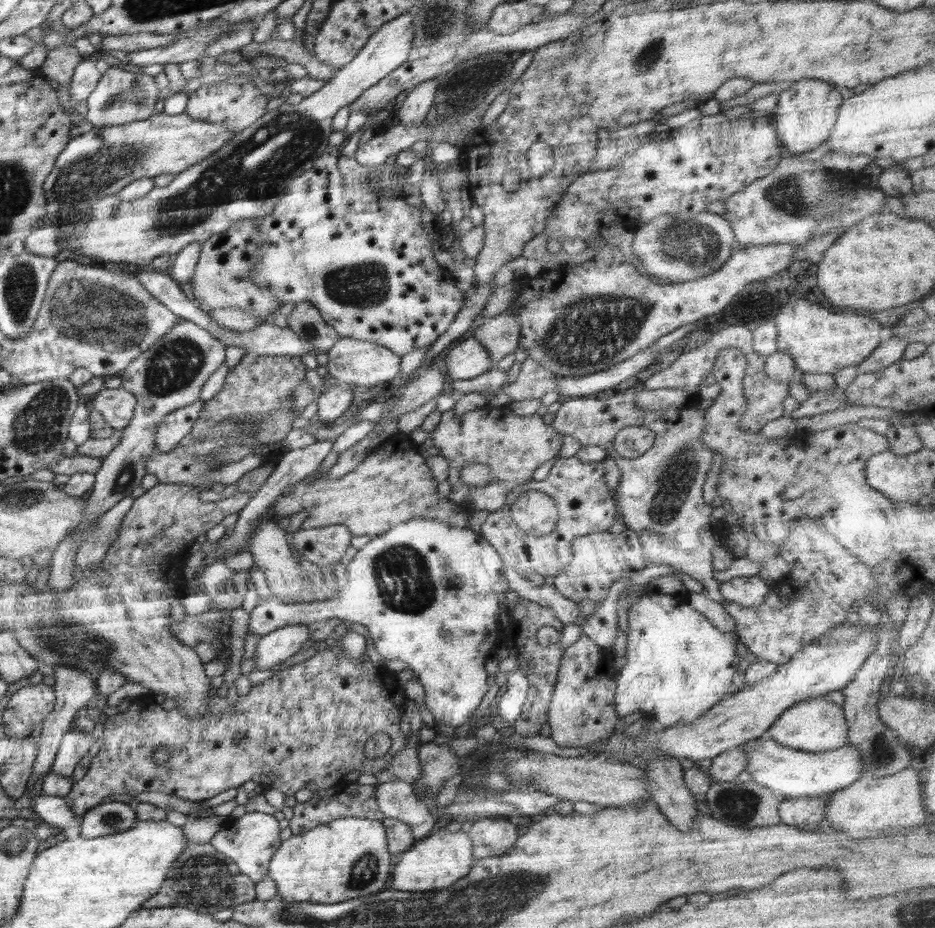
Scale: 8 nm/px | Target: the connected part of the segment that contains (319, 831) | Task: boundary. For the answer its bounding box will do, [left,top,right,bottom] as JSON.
[268,818,395,905]

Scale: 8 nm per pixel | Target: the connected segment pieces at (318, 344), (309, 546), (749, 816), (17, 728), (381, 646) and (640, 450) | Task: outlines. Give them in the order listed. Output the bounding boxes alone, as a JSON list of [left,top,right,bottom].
[[288,301,339,353],[293,524,350,567],[705,778,782,828],[4,682,56,739],[247,519,508,727],[613,426,654,459]]

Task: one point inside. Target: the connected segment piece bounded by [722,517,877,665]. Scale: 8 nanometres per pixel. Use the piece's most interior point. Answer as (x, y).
(825, 580)

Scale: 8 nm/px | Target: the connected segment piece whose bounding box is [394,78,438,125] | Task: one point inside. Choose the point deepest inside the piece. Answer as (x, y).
(414, 108)

